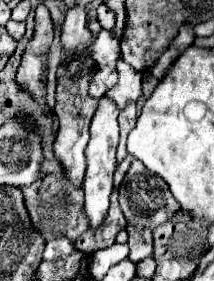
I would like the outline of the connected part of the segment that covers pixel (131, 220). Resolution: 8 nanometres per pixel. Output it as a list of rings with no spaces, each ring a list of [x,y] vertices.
[[[139,160],[131,162],[131,168],[127,170],[121,186],[119,186],[119,206],[123,210],[123,216],[127,218],[127,232],[129,232],[129,258],[137,264],[147,256],[153,256],[153,230],[167,222],[177,210],[179,204],[169,192],[169,186],[163,178],[149,172]]]

